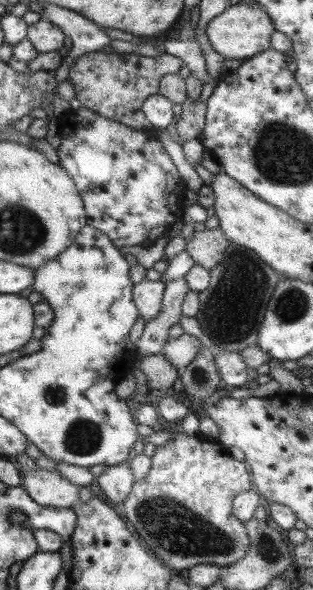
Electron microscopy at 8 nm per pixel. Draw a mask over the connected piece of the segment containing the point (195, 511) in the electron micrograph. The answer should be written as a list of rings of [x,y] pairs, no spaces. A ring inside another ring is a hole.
[[[182,432],[173,434],[172,439],[164,445],[156,446],[148,473],[132,483],[128,498],[122,501],[122,514],[165,566],[179,571],[197,564],[225,567],[240,560],[250,545],[244,524],[234,517],[231,505],[236,494],[252,486],[246,464],[232,459],[221,443]]]

